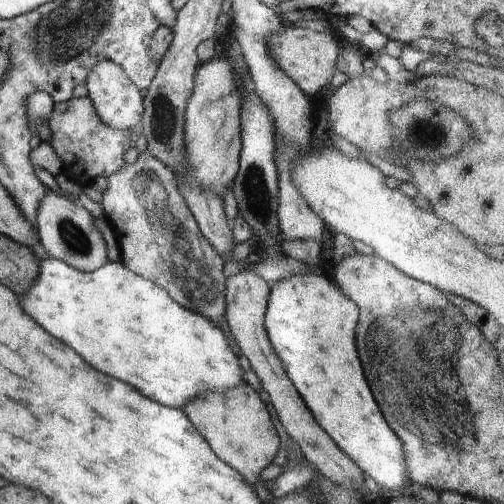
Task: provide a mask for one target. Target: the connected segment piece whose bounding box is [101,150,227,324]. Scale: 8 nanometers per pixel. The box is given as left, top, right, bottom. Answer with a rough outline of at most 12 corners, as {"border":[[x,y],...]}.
{"border":[[148,150],[101,206],[121,263],[214,324],[223,260]]}

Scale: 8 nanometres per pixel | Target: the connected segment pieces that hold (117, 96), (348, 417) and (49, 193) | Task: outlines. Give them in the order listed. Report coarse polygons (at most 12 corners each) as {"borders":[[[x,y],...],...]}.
{"borders":[[[110,60],[86,76],[88,97],[114,130],[137,129],[143,96]],[[271,283],[264,328],[316,422],[385,492],[409,479],[362,376],[356,304]],[[46,187],[38,239],[50,257],[92,272],[107,263],[95,218]]]}

